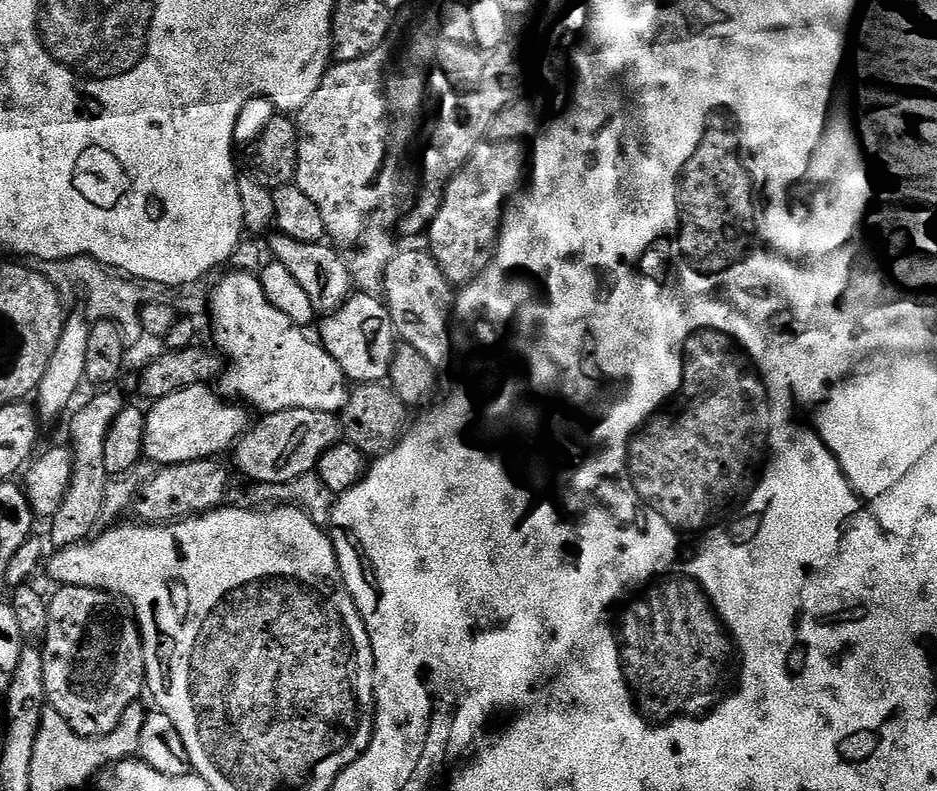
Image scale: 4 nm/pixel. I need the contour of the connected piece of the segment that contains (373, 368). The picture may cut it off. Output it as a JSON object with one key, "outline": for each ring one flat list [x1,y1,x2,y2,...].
{"outline":[[357,291,340,308,327,313,319,324,319,343,324,345,330,358,334,358,338,366,342,366,349,381,356,384,378,384,389,379,398,337,388,305,380,296]]}

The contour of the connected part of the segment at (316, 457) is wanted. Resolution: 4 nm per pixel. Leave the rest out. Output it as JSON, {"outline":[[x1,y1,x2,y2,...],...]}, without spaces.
{"outline":[[295,408,294,410,270,412,261,415,259,419,257,424,255,421,248,431,236,441,234,449,237,466,242,471,248,472,249,481,258,484,285,484,315,473,319,469,322,456,342,440,342,425,339,415,335,412]]}

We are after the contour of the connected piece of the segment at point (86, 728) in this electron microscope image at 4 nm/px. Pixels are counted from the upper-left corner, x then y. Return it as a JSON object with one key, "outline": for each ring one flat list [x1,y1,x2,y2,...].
{"outline":[[60,586,55,589,56,593,51,593,48,602,48,613,50,622,48,623,48,633,44,637,42,645,42,655,44,657,44,681,46,682,46,694,48,695,48,704,70,722,70,726,79,736,109,736,113,730,120,725,122,714,132,704,141,699,140,691,143,693,146,688,146,675,144,672,144,639,140,637,140,625,136,623,136,613,132,611,131,604,121,596,115,596,113,592,103,592,97,588,70,588]]}

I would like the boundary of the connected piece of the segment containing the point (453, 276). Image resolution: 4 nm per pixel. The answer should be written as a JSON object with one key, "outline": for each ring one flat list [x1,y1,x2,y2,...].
{"outline":[[515,140,485,143,482,154,472,156,470,162,466,162,460,173,446,185,442,206,426,230,426,248,438,262,449,284,469,284,492,261,505,211,526,180,530,156,526,148,524,152,524,147,523,143]]}

